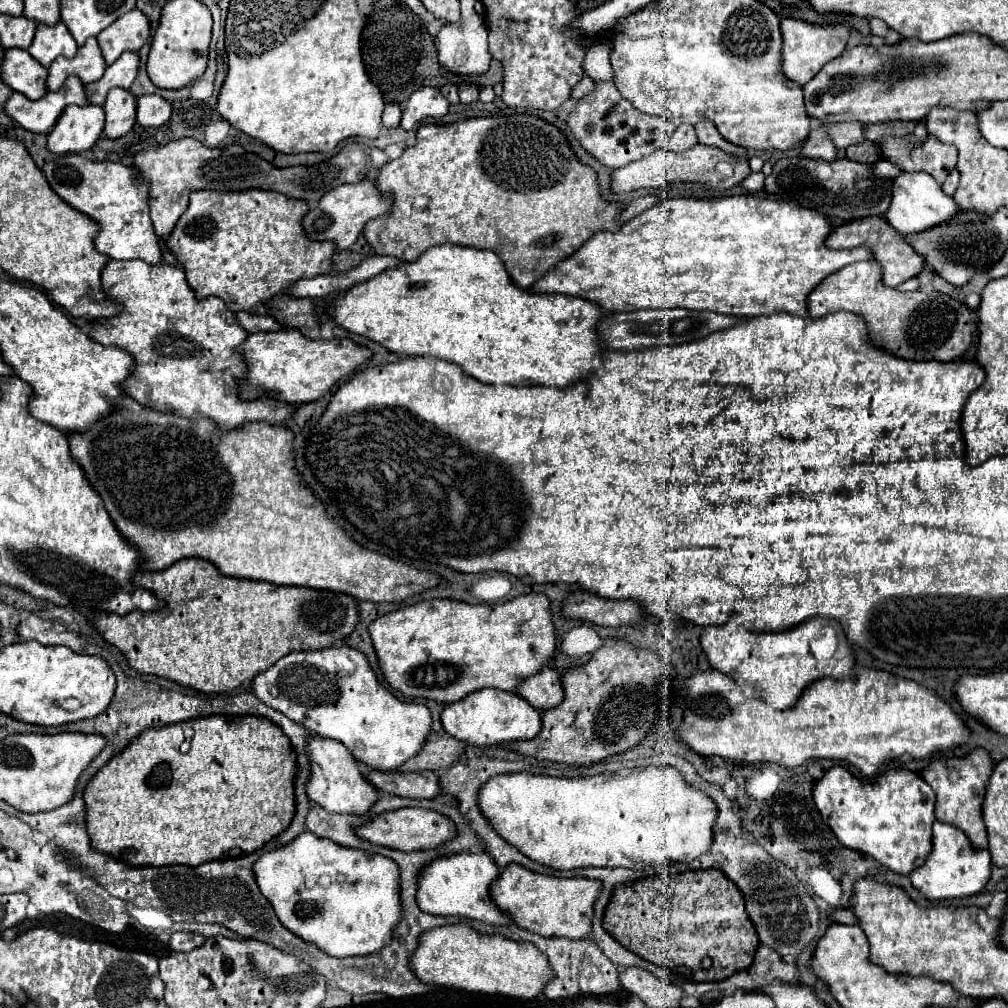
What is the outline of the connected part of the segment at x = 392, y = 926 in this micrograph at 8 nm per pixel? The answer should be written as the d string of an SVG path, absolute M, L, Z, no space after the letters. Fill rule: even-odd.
M304 832L296 842L262 854L254 864L254 874L280 922L332 956L380 952L390 944L404 914L400 902L400 866L392 858L338 846L312 832Z

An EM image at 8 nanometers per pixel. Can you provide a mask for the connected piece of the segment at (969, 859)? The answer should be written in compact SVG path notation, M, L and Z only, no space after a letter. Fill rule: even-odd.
M934 822L934 840L932 840L932 854L924 866L916 868L910 874L912 886L920 890L932 902L948 902L948 900L964 900L974 894L980 894L992 874L992 858L988 850L974 848L968 842L968 836L956 826L948 826L942 822Z

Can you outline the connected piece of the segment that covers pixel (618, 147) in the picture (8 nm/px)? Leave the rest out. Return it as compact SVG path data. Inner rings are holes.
M598 82L592 94L578 100L568 118L568 126L588 152L610 168L622 168L664 148L664 118L640 112L608 82Z

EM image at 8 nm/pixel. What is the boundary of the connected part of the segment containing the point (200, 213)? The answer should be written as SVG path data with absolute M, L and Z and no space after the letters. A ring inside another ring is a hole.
M246 190L190 194L190 206L168 238L168 248L184 266L196 298L218 296L232 312L270 314L268 302L302 278L328 276L336 242L314 242L304 234L302 218L310 206L284 194Z

